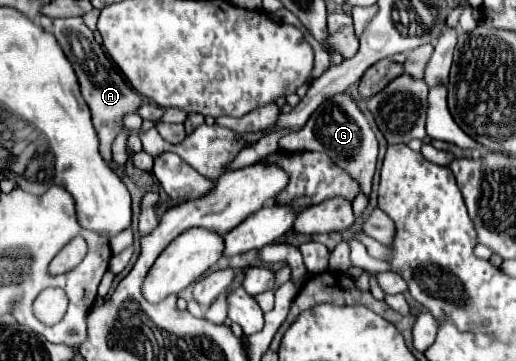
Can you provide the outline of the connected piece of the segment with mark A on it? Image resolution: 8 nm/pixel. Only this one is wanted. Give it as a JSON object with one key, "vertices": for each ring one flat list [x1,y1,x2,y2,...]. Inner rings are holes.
{"vertices":[[59,17,53,19,53,35,57,37,59,45,63,47,67,59,71,61,79,85,81,85,81,95,85,103,91,109,93,115,93,125,101,141,101,155,107,163,111,163,111,145,115,137,123,131,123,117,127,113,137,113,139,107,143,105,143,97,133,91,133,87,123,79,123,75,117,71,117,67,111,63,103,47,93,39,91,29,83,23,81,17]]}

